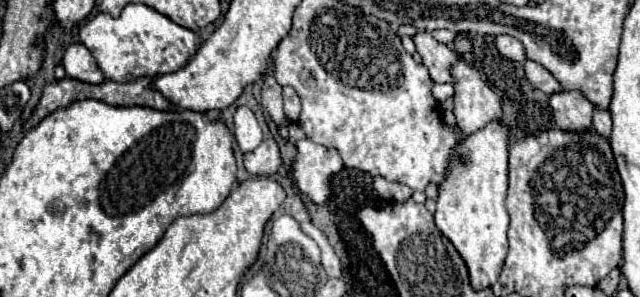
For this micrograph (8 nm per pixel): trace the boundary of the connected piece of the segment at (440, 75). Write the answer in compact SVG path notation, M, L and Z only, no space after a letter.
M421 31L413 37L417 53L423 57L423 65L429 69L429 75L435 83L453 83L451 67L459 61L457 53L447 45L435 41L431 33Z

